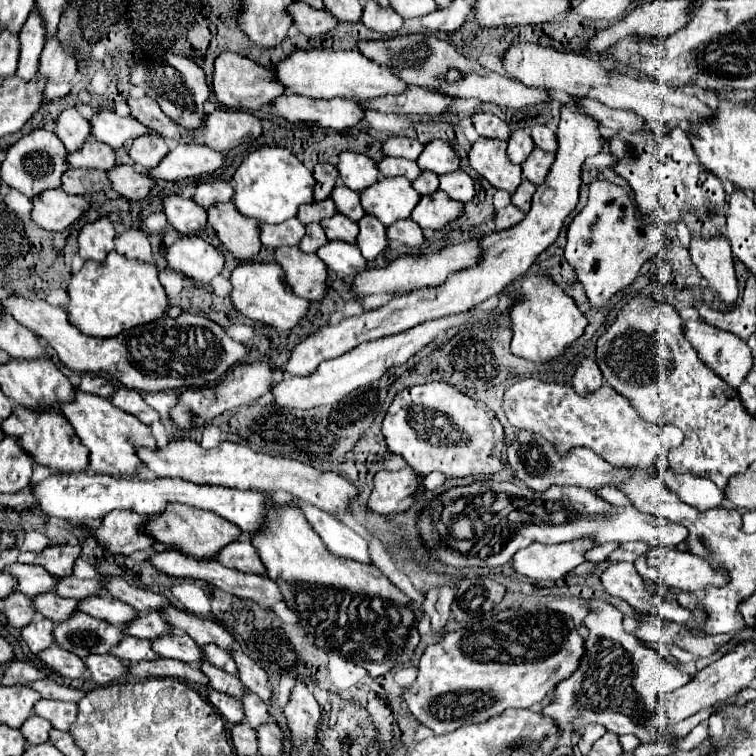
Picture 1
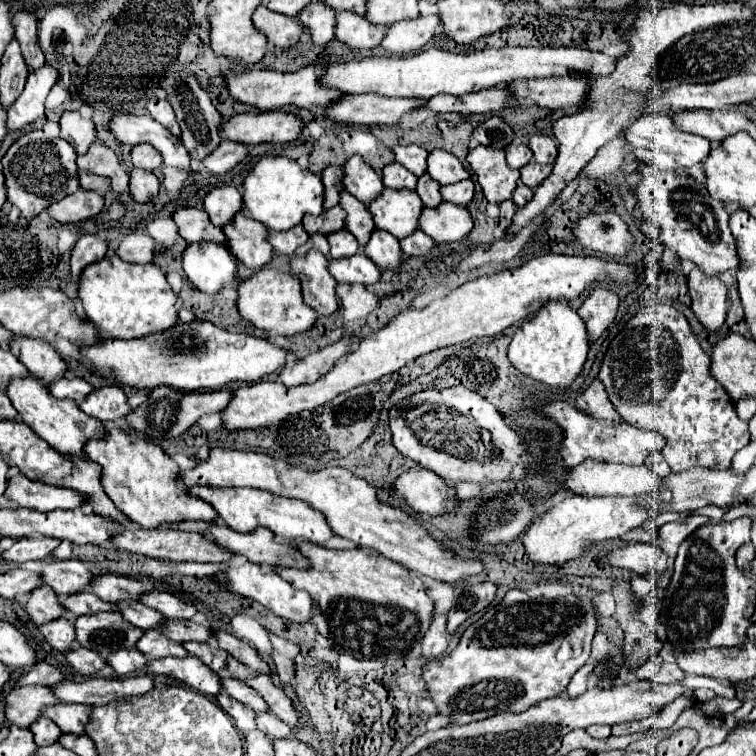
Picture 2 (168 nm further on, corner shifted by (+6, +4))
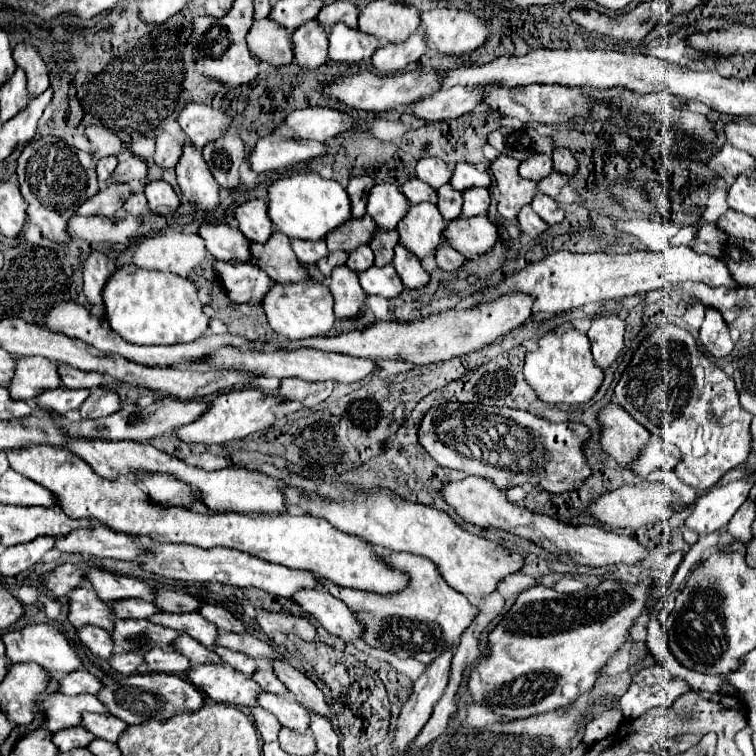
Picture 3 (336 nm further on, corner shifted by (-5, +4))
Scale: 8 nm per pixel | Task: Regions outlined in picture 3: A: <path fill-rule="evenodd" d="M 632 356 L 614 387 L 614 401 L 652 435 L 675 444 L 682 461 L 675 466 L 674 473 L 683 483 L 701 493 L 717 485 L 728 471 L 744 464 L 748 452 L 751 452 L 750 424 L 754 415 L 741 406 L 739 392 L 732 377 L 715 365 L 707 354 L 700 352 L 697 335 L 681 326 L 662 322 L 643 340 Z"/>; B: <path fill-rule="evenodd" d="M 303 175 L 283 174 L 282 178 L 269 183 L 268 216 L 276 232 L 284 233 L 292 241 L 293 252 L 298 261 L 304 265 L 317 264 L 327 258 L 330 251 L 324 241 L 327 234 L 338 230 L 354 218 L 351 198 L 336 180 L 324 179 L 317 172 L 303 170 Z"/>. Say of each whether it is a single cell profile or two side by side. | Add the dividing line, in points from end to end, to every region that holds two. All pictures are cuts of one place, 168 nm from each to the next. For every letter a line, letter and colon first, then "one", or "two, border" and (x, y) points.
A: one
B: two, border (294, 240), (297, 238), (323, 240)

